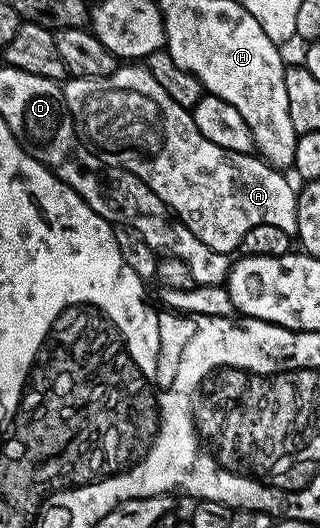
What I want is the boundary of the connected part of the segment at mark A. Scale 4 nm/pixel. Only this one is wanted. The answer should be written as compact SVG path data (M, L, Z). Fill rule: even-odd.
M121 64L115 72L111 72L111 76L70 77L63 89L65 105L73 115L82 139L102 155L114 154L117 157L114 159L139 176L139 180L143 180L143 184L147 184L147 188L151 188L151 192L169 206L169 211L184 226L191 228L203 244L207 244L207 248L232 255L255 224L275 224L275 228L283 228L283 232L296 235L298 191L295 186L293 190L292 184L285 179L286 175L256 153L240 154L219 148L219 144L211 144L211 140L195 128L191 111L183 108L183 104L175 104L167 88L163 88L163 84L159 84L144 65Z

